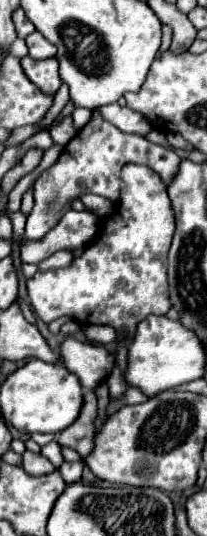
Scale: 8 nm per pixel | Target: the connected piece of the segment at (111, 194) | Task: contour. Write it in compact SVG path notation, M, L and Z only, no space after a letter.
M94 109L92 119L76 133L76 137L64 147L58 161L40 173L34 183L34 209L26 221L26 237L36 241L42 239L56 221L70 211L70 203L80 199L84 193L94 193L118 203L120 199L120 169L126 163L140 163L154 169L164 183L174 179L174 173L180 165L180 155L174 149L166 149L158 143L148 141L146 137L126 135L118 127L110 125L102 115Z

